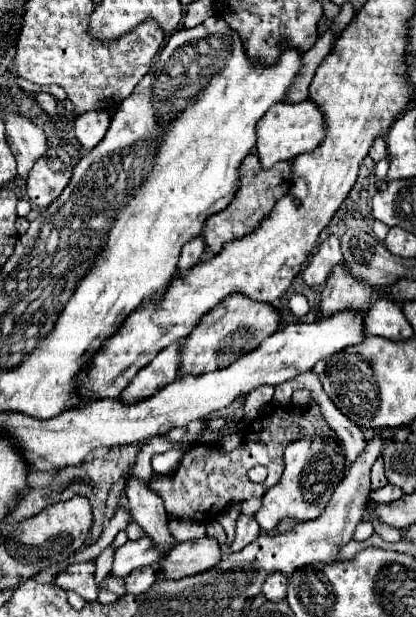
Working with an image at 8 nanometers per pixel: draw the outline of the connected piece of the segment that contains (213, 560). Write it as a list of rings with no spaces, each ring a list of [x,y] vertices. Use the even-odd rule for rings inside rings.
[[[204,536],[198,540],[180,542],[166,558],[158,562],[158,574],[178,580],[210,570],[220,562],[220,546],[214,538]]]

